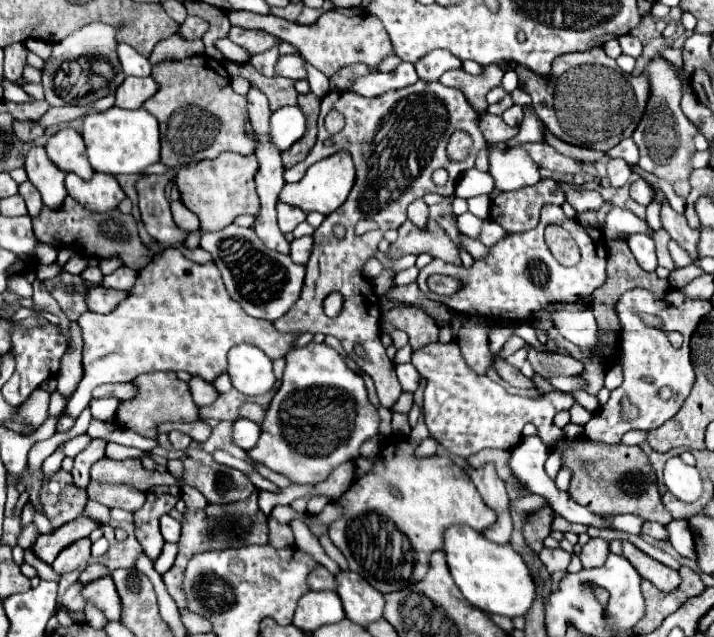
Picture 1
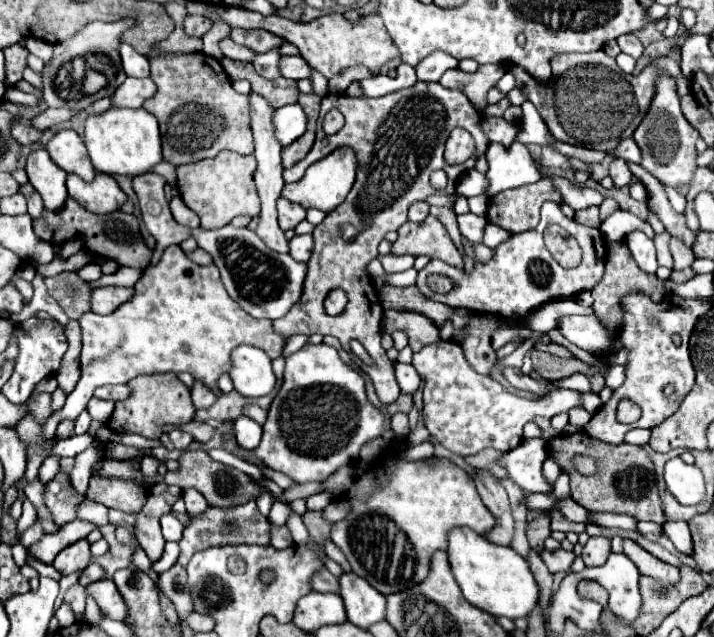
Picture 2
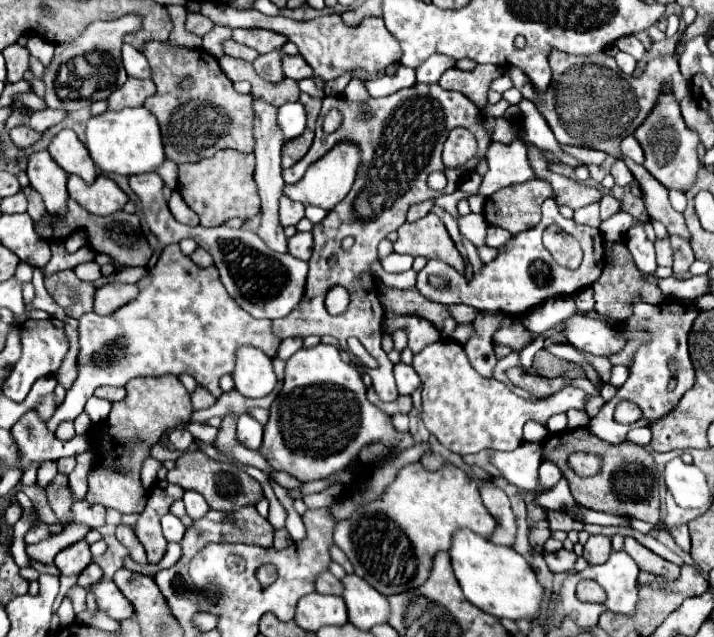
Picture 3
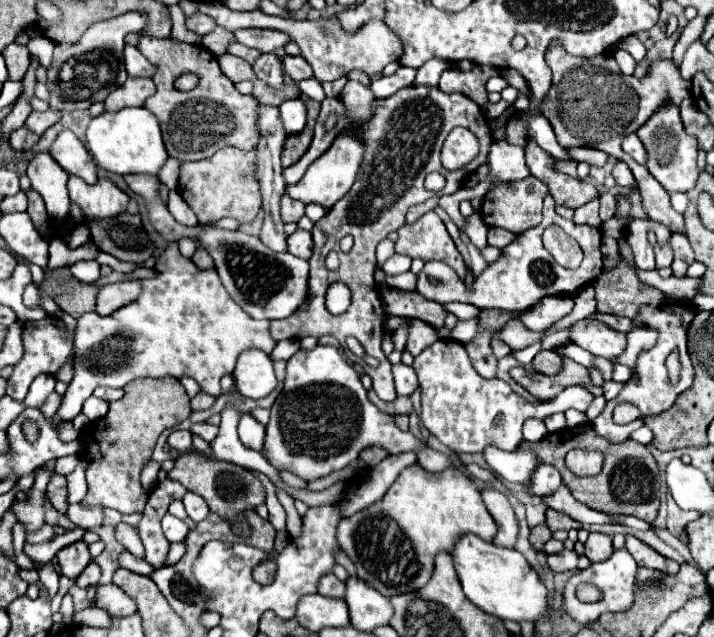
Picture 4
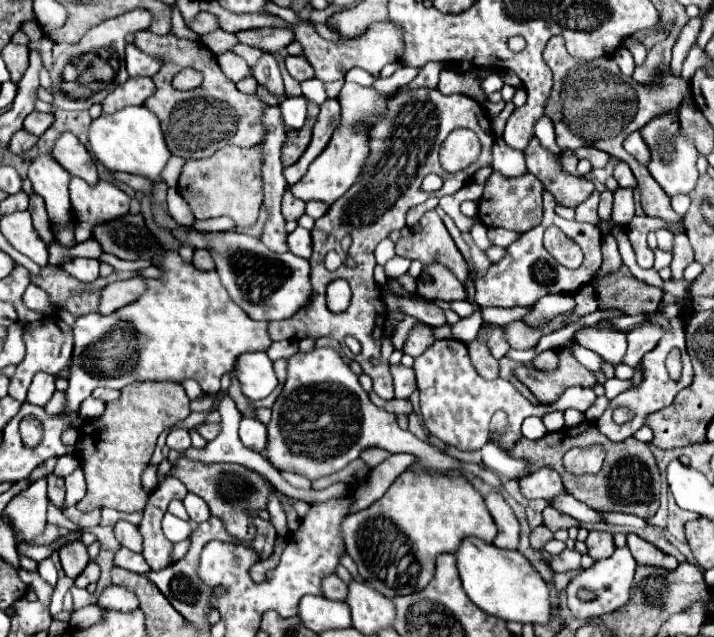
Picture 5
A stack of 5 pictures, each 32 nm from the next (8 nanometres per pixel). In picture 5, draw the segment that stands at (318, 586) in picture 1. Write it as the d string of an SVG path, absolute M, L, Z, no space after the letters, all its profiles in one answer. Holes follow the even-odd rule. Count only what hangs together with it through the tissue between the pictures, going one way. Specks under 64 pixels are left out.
M330 574L322 580L322 596L330 600L346 600L348 586L336 574Z

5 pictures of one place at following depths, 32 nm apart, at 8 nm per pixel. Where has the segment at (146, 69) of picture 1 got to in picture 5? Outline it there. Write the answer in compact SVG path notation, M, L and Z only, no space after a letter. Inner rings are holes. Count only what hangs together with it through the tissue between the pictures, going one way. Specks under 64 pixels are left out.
M134 44L126 46L126 70L130 76L154 76L160 70L160 60L150 58Z

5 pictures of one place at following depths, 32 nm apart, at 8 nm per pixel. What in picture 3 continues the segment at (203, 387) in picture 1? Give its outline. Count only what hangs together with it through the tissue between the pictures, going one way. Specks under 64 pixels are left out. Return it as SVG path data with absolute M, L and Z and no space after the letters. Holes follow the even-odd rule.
M196 386L196 390L192 392L192 406L194 406L194 410L210 408L214 402L216 402L216 398L202 386Z

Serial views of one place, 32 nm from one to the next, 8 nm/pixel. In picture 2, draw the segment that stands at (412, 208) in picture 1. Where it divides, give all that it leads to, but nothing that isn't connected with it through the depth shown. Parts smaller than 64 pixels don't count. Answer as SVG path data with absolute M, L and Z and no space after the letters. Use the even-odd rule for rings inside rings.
M414 202L410 208L408 208L408 220L412 222L424 222L424 218L428 216L428 204L426 202Z

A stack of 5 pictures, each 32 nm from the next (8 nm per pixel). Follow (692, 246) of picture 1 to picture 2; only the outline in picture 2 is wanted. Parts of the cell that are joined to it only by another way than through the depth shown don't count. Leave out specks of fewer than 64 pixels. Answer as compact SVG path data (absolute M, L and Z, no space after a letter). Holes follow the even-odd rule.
M628 164L628 166L630 166L630 170L632 170L632 174L638 176L638 178L644 182L644 186L648 188L648 192L652 194L652 202L648 202L648 206L652 206L652 208L656 210L656 214L658 214L658 218L662 220L666 232L668 232L670 236L682 240L688 248L692 248L692 244L694 244L694 240L696 240L696 234L686 226L684 214L678 214L678 212L672 210L672 206L670 206L670 202L668 202L668 198L666 198L666 192L664 192L664 188L662 188L662 184L660 184L660 180L656 180L652 174L648 174L648 172L646 172L642 166L638 166L638 164Z

